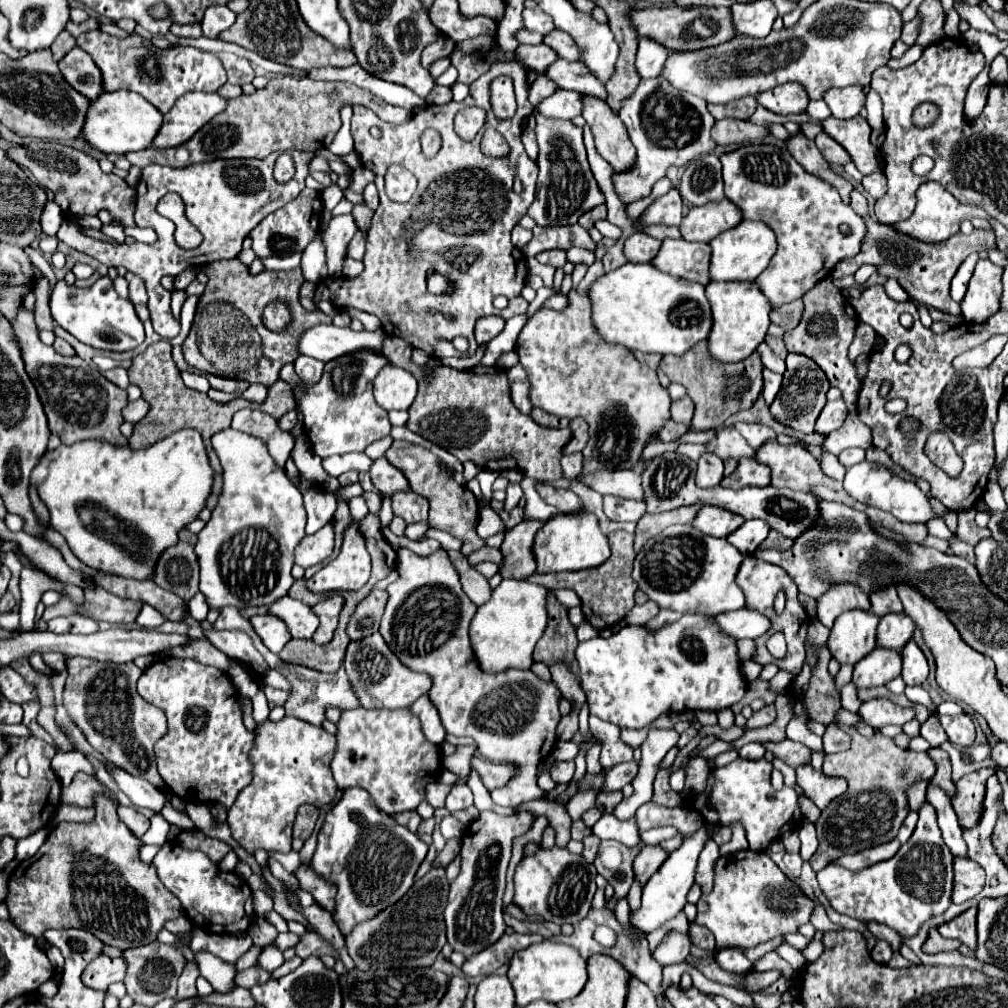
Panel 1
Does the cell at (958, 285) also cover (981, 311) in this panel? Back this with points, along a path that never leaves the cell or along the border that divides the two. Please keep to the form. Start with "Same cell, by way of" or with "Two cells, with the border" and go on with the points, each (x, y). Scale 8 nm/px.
Two cells, with the border (960, 302), (963, 300), (963, 297), (965, 296), (968, 287), (968, 282), (970, 281), (974, 268), (976, 267), (976, 264), (979, 262), (980, 259)

